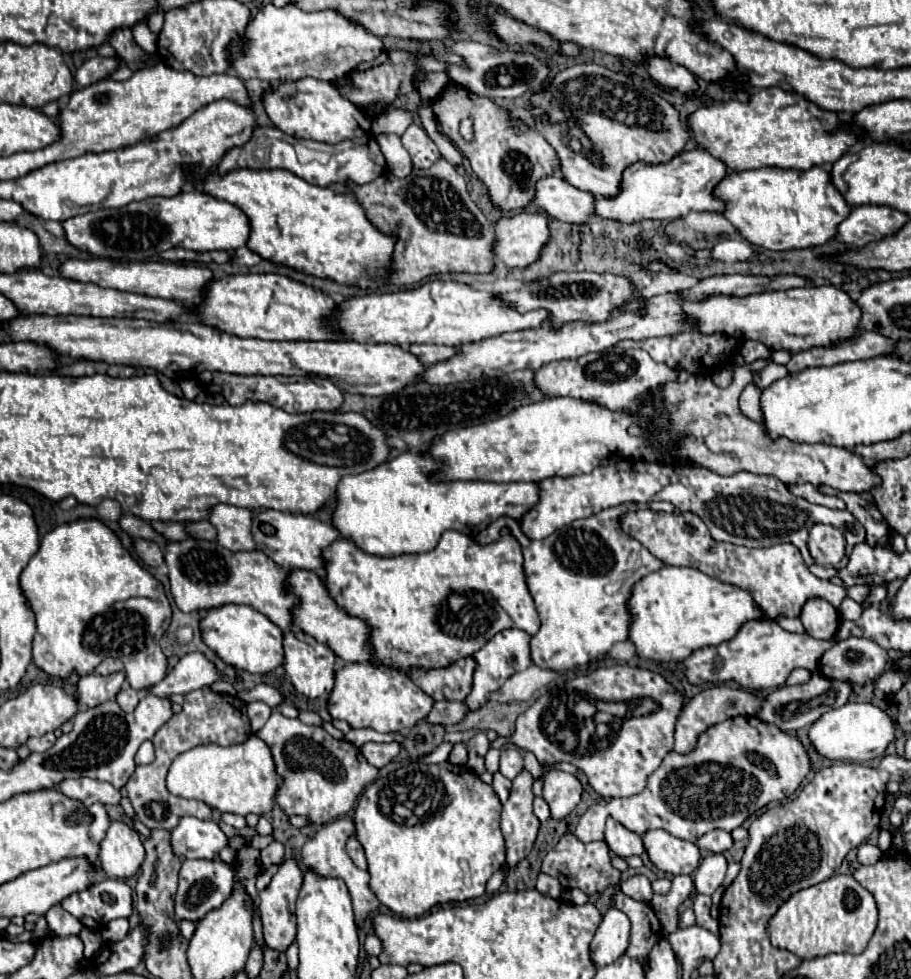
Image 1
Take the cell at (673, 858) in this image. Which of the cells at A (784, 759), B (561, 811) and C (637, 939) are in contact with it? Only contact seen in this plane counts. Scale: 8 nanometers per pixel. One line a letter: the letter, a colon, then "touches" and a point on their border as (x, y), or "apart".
A: touches (670, 834)
B: apart
C: apart

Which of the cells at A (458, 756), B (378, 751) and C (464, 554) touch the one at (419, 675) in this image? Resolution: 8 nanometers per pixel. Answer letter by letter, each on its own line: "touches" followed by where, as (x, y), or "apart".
A: apart
B: apart
C: touches (437, 667)

